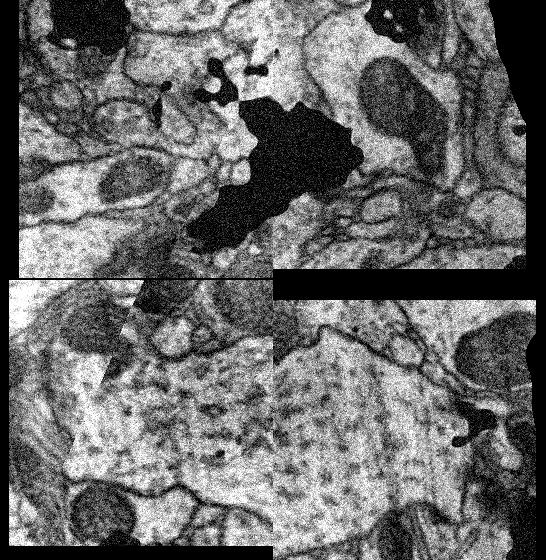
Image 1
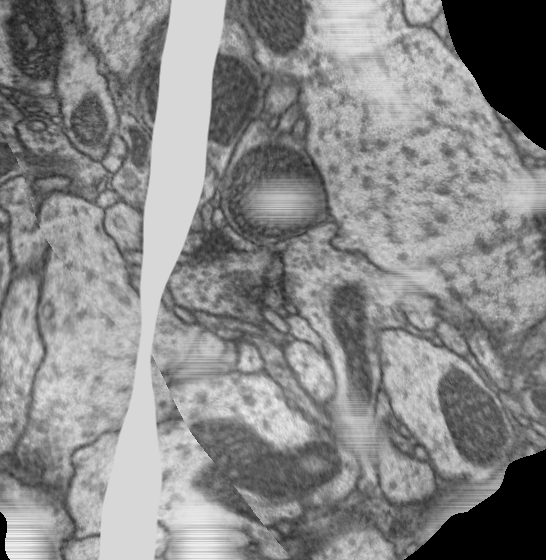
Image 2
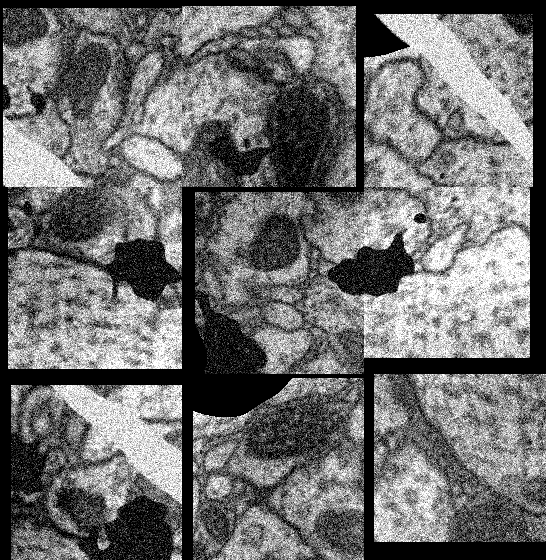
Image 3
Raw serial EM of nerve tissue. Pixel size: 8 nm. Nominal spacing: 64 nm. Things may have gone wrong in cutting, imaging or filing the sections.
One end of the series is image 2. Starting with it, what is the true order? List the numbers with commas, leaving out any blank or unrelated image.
2, 1, 3

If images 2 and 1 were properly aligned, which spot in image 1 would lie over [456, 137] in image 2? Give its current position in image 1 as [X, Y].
[295, 497]

